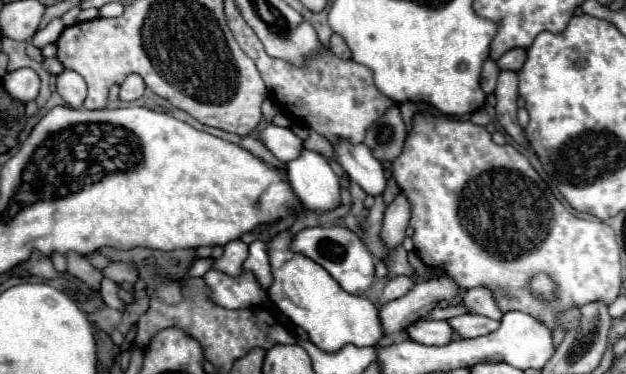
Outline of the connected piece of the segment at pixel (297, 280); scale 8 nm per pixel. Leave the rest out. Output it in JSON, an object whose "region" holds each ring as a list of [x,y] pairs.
{"region":[[[286,232],[274,236],[268,242],[270,264],[274,274],[274,284],[268,288],[270,300],[286,314],[296,326],[304,328],[314,344],[322,352],[338,352],[342,344],[370,346],[378,344],[384,336],[378,308],[364,296],[352,296],[340,288],[340,284],[316,262],[302,254],[290,252],[290,236]]]}

